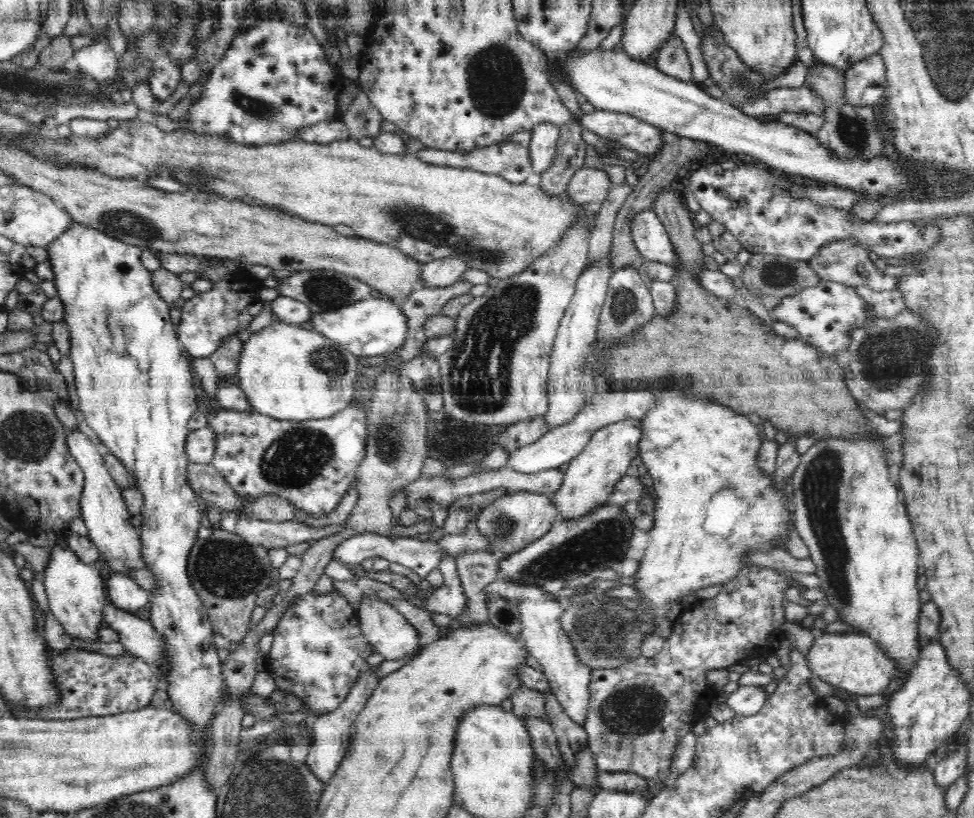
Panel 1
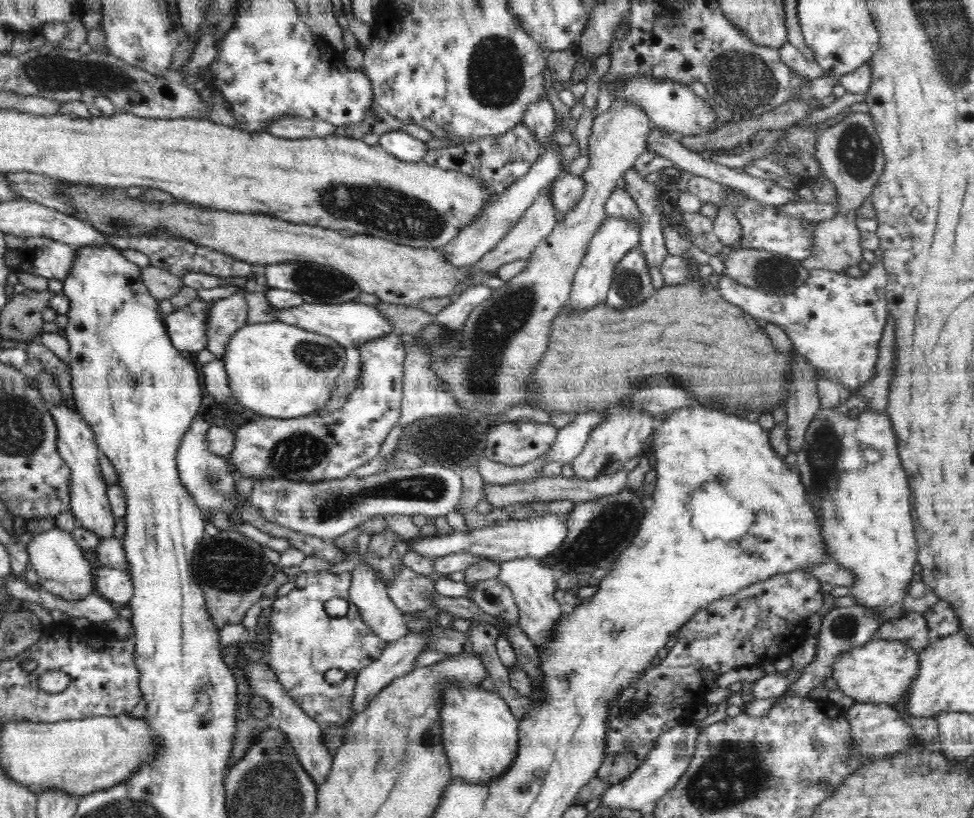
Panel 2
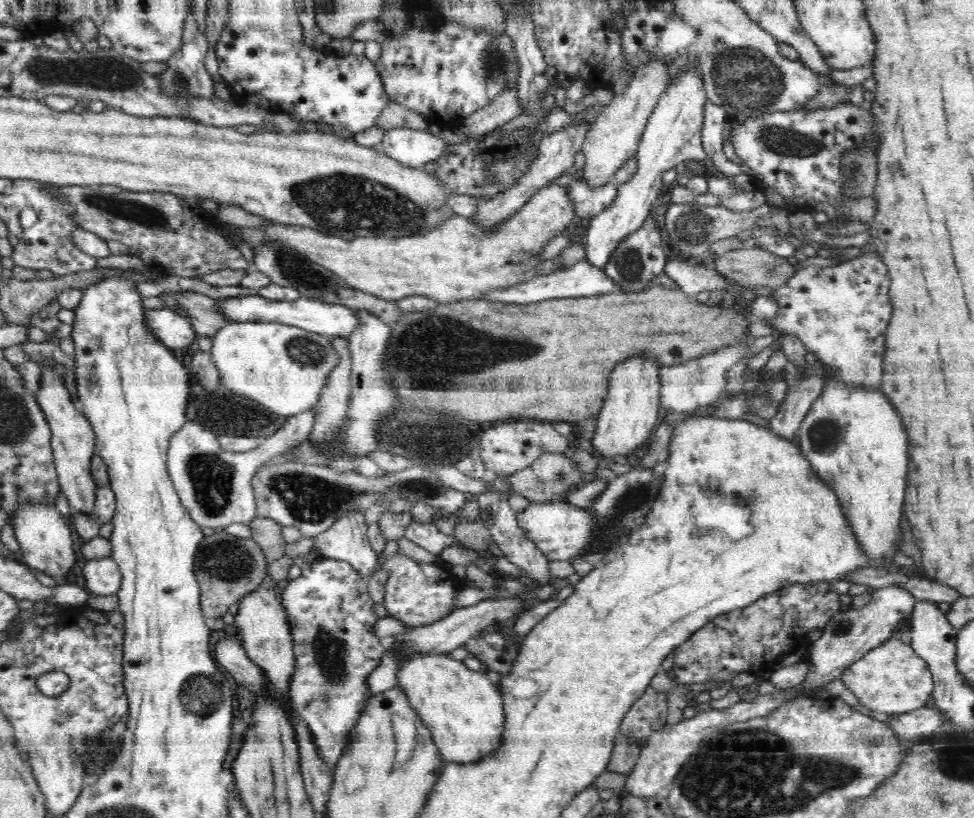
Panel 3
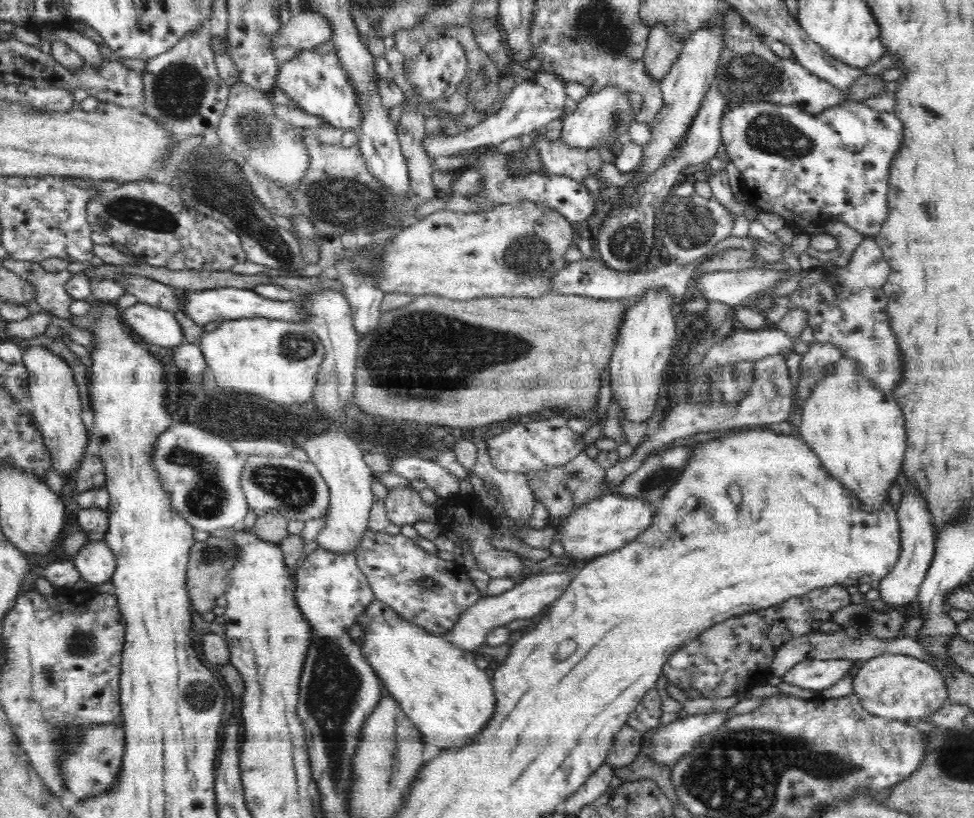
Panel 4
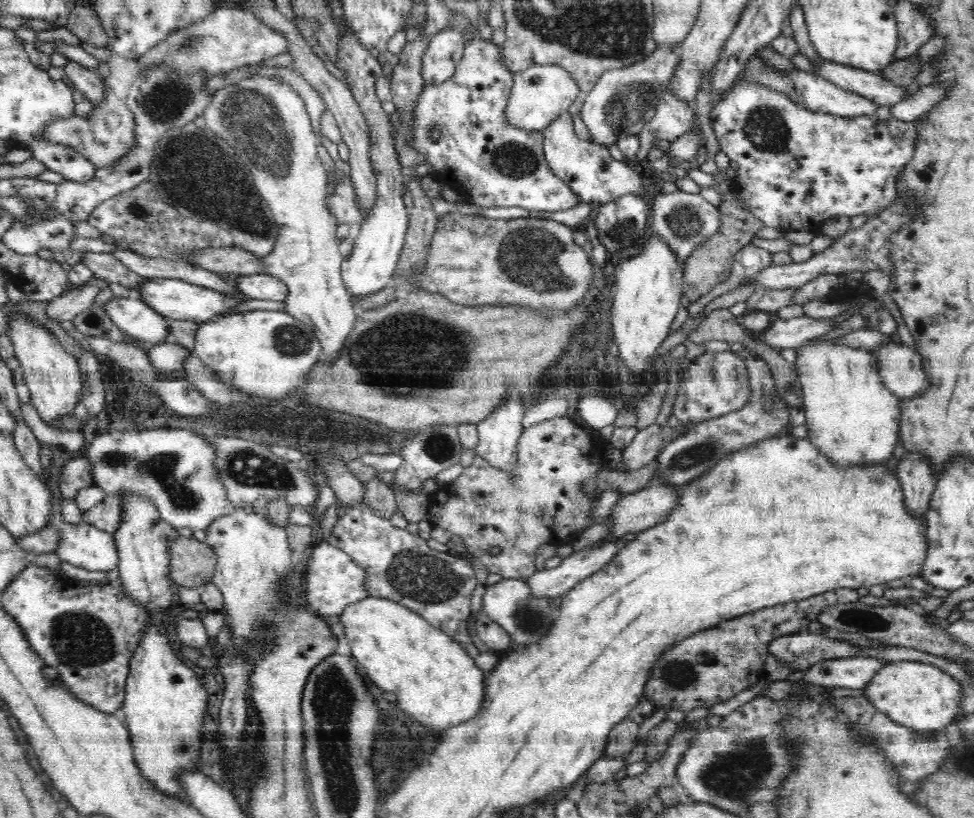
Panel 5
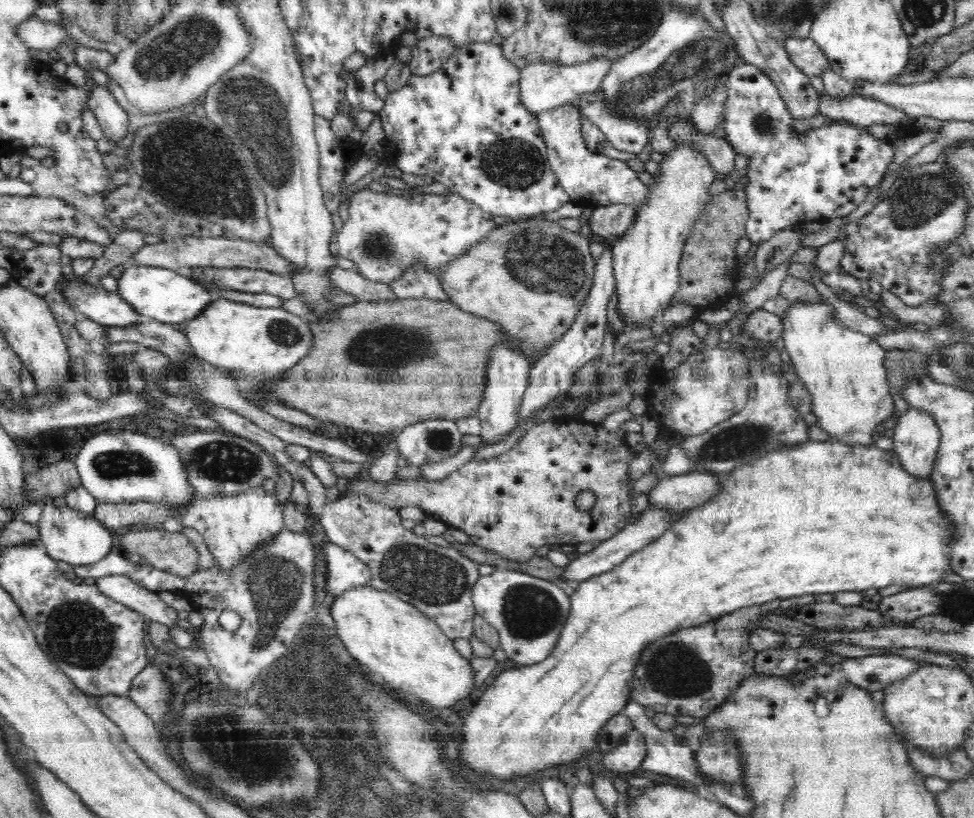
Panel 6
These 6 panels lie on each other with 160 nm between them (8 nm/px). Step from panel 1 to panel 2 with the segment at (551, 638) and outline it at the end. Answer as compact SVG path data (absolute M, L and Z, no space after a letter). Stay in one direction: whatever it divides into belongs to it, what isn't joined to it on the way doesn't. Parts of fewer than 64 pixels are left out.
M530 557L504 561L500 567L497 579L512 591L519 606L518 625L540 652L542 646L548 646L550 638L554 638L553 634L557 633L557 626L567 610L553 597L557 589L554 570L546 563Z

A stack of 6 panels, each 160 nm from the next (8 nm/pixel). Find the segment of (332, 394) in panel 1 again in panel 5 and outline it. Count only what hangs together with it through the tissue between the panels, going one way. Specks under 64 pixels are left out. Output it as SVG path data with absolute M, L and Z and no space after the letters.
M252 310L199 323L193 352L215 370L224 384L248 395L280 400L290 390L298 391L308 382L308 374L322 357L323 350L306 323L286 312Z

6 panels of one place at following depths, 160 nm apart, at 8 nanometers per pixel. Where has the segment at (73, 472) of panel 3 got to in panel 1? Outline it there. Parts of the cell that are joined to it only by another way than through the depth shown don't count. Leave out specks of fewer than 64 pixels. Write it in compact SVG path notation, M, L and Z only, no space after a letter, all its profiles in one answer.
M85 428L67 431L68 448L75 458L78 466L83 470L84 488L81 496L81 509L84 524L87 526L87 537L104 554L105 560L116 573L127 576L132 569L149 569L141 554L141 531L135 529L130 523L129 510L126 508L125 499L122 498L122 488L110 476L103 457L109 453L96 438Z

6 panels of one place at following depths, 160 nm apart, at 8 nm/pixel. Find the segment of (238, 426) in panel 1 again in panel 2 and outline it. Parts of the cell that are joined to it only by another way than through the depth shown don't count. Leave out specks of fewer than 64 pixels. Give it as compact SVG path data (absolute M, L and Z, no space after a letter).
M390 333L389 336L366 341L357 346L361 358L361 369L357 376L357 385L346 402L328 414L312 414L293 419L256 418L250 424L244 424L234 430L235 448L230 452L230 458L242 476L250 476L256 480L290 480L290 481L334 481L344 478L351 472L376 458L382 443L396 428L401 417L402 378L406 351L404 342L399 335Z

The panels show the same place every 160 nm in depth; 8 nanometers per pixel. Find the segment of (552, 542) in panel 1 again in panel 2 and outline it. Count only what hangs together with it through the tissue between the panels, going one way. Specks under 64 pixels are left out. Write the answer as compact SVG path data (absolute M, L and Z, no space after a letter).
M624 489L596 500L578 503L566 515L568 536L555 554L542 558L542 563L574 576L582 572L592 573L597 568L610 570L613 562L625 551L640 528L646 510L642 504L641 490Z

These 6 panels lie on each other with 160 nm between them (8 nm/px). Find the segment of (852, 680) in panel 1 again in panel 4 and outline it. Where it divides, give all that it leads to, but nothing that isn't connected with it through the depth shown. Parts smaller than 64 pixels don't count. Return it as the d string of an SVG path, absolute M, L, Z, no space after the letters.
M886 654L864 662L853 679L853 691L862 707L875 716L892 720L922 720L948 704L947 683L928 662L912 655Z

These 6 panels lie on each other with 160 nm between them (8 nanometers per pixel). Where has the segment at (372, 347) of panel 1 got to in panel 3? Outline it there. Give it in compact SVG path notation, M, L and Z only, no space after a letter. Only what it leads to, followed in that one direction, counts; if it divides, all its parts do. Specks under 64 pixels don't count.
M259 295L252 296L236 296L236 298L224 298L224 300L216 300L216 311L228 317L234 322L281 322L282 324L296 326L315 332L319 335L330 337L346 337L353 333L360 326L360 318L357 318L356 310L349 307L326 303L317 299L301 297L296 301L276 302L267 300Z

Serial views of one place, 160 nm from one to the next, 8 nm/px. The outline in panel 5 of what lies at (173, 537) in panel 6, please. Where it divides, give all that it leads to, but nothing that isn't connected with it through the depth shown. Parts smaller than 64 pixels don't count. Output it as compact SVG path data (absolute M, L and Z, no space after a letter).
M194 537L177 538L169 546L169 557L172 558L170 578L178 587L185 586L186 590L198 590L201 594L205 586L210 586L210 582L214 582L214 569L218 555L214 554L213 547L208 546L204 541L198 541Z

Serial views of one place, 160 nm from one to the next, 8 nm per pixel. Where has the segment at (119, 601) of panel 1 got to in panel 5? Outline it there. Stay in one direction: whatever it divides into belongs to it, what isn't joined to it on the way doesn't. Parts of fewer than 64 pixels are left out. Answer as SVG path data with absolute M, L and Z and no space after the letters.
M53 497L53 512L52 517L49 518L48 526L57 530L60 537L60 542L56 547L55 553L59 558L68 562L71 565L82 567L89 571L107 572L110 569L116 568L119 563L118 549L114 545L114 535L104 530L98 530L96 527L81 520L78 524L70 524L65 522L62 518L62 504L60 500Z

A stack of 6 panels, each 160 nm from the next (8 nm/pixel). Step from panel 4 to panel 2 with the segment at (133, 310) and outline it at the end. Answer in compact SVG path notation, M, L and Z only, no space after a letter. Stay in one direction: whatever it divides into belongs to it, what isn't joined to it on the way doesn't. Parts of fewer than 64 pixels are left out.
M196 298L189 306L166 315L166 330L175 348L190 354L207 348L206 333L214 302Z

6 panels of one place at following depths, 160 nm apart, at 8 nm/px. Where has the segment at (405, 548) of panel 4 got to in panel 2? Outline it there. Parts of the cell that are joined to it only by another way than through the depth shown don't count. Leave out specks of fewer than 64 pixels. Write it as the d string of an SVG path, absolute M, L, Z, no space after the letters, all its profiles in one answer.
M407 569L387 584L387 593L390 600L406 615L431 608L434 601L430 596L438 592L434 589L433 579Z

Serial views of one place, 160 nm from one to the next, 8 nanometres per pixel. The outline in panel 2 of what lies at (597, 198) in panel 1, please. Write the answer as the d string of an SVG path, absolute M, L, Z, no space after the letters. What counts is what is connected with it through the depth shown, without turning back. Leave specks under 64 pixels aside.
M571 173L563 174L552 183L552 205L557 217L574 209L584 195L585 188L583 176L573 176Z

